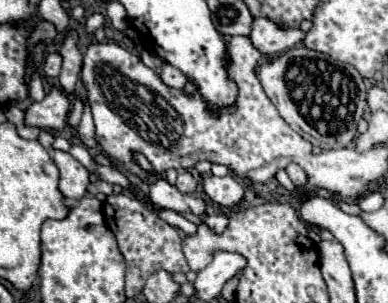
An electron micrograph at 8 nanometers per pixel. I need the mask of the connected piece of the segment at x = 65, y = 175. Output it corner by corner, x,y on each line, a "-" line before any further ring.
52,151
52,159
60,169
60,183
58,183
60,193
66,199
74,199
74,201
82,199
86,195
86,187
90,179
88,169
84,169
70,153
64,151

